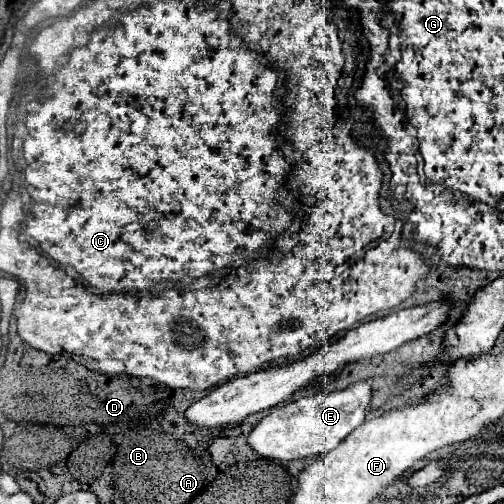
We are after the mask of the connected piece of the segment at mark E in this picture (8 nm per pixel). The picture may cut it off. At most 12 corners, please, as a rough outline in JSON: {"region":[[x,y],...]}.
{"region":[[372,380],[272,408],[248,444],[276,462],[328,454],[364,424]]}

